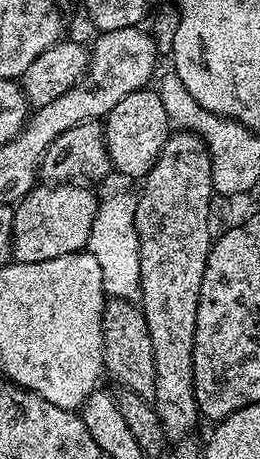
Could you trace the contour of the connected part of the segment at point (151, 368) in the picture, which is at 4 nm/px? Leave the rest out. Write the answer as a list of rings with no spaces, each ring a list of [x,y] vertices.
[[[107,299],[102,311],[102,362],[105,371],[127,392],[135,392],[143,400],[154,399],[156,390],[156,358],[152,354],[152,338],[148,334],[141,307],[128,300]]]

